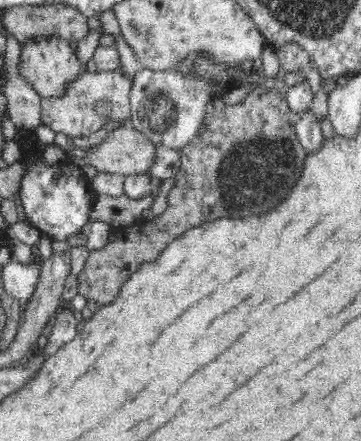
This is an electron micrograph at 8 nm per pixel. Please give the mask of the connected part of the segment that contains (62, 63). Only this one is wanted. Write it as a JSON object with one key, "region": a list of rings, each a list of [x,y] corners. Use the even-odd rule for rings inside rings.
{"region":[[[34,34],[22,40],[17,54],[16,75],[26,80],[40,95],[57,95],[68,80],[76,78],[82,72],[76,53],[70,48],[70,41],[60,34]]]}

